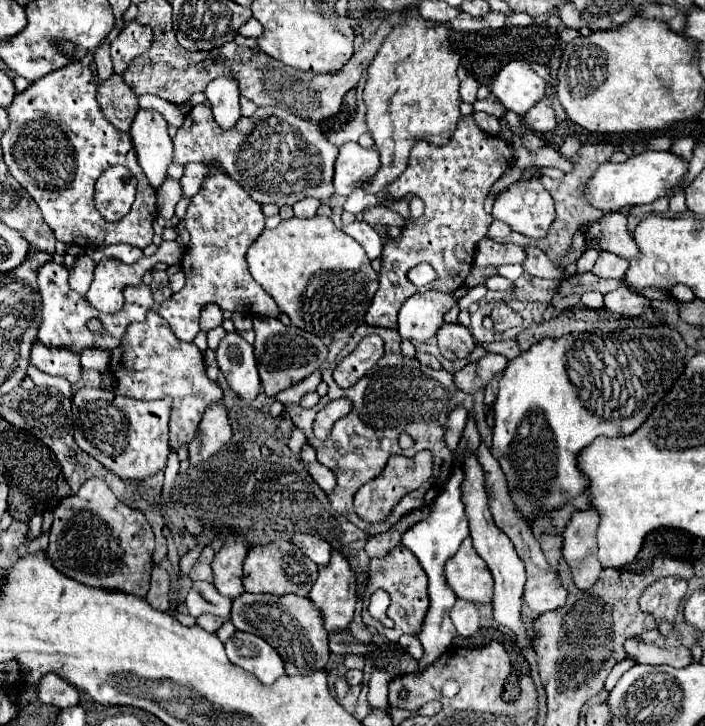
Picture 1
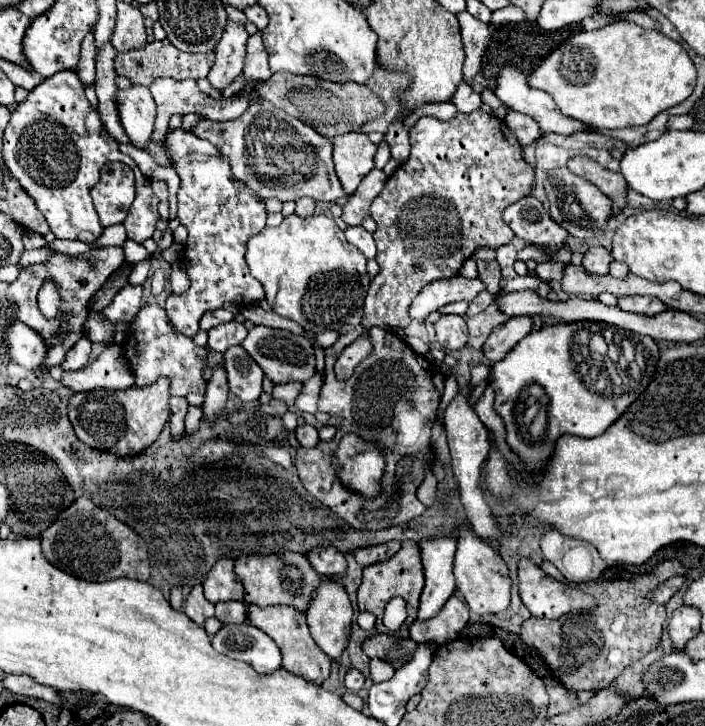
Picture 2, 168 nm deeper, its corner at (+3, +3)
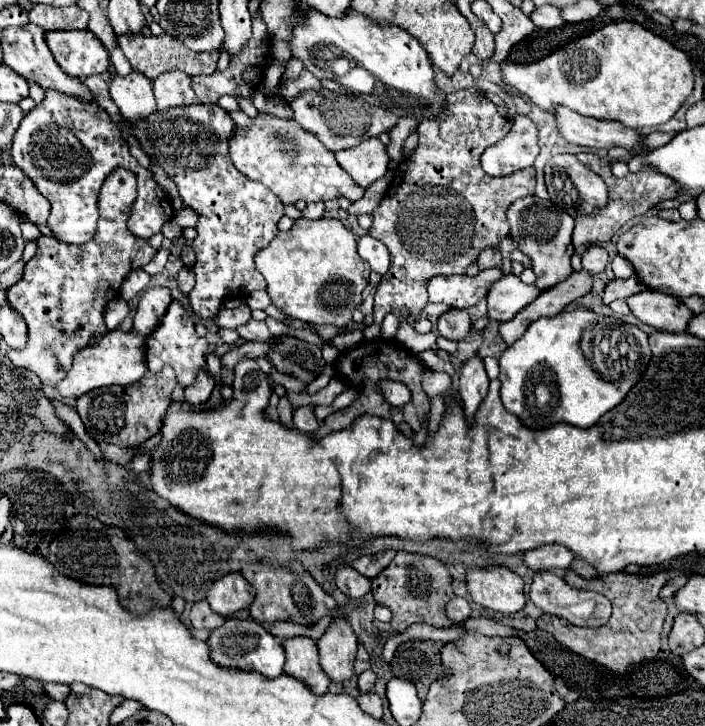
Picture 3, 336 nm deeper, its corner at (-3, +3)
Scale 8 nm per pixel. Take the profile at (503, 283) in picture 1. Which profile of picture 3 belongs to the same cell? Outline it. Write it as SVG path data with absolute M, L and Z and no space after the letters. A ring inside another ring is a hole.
M578 154L578 160L582 164L586 164L590 170L594 170L606 182L612 202L608 202L606 208L598 210L596 214L580 216L576 220L576 228L574 228L574 234L572 234L574 248L584 246L584 244L590 246L590 244L598 244L598 242L608 242L628 220L632 220L634 216L646 214L652 206L656 206L662 200L674 198L678 194L678 190L680 190L680 188L676 188L676 184L672 180L668 180L666 176L662 176L656 170L650 170L650 168L646 168L646 170L642 170L638 174L628 174L624 178L616 178L612 174L612 170L610 170L610 164L606 160L602 160L600 156L596 156L596 154Z

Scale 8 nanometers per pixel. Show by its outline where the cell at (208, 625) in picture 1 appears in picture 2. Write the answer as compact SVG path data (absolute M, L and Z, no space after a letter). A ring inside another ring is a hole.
M194 586L192 592L190 592L190 596L188 596L188 600L186 600L186 606L182 608L182 612L184 612L190 620L194 620L196 624L202 626L206 618L214 616L214 604L210 604L210 602L204 598L202 586Z

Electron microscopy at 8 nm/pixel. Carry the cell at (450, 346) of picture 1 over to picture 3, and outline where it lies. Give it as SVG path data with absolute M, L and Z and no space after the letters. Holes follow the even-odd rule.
M452 308L438 318L436 326L438 326L438 336L444 336L452 342L460 342L470 334L472 322L470 322L470 316L466 310Z

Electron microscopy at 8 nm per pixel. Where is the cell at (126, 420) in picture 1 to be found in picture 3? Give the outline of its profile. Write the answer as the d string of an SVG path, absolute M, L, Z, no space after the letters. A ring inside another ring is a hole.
M164 366L162 372L148 372L142 380L156 380L156 386L148 386L144 382L130 386L106 386L100 390L92 390L76 400L76 412L80 414L86 432L96 442L108 442L120 448L142 446L162 428L162 420L170 406L170 394L176 386L176 374L170 366Z

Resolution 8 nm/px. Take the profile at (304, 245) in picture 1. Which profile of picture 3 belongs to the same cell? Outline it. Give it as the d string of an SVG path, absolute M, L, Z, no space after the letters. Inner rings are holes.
M298 218L288 232L278 232L276 238L254 256L254 262L268 282L266 290L272 298L272 304L282 312L286 312L288 316L312 324L346 326L350 318L344 322L342 312L350 312L354 306L362 304L362 292L368 284L370 274L368 264L364 264L364 260L360 260L356 252L356 236L336 218L320 218L320 220Z

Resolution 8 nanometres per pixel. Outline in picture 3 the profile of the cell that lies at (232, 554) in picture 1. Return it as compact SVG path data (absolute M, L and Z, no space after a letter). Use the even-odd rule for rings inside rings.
M230 572L228 576L212 584L206 600L214 612L226 616L236 610L248 608L254 600L254 588L248 584L248 580L244 580L240 572Z

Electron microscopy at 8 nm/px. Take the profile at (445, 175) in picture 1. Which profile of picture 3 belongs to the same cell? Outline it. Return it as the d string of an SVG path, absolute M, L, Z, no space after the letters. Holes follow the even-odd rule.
M458 90L446 98L446 104L442 108L440 118L436 120L422 120L418 126L420 142L416 150L406 156L396 172L390 188L386 190L382 204L374 210L372 218L374 224L368 230L370 236L376 236L380 242L384 242L390 250L390 268L382 276L376 296L374 296L374 322L364 328L364 338L366 340L376 340L380 338L380 326L382 320L388 312L394 310L408 310L410 316L418 316L426 302L428 302L428 292L426 292L426 282L430 276L438 274L466 274L466 268L476 262L478 254L484 248L498 248L500 242L508 236L508 220L506 220L506 210L510 204L518 198L532 196L536 188L536 168L524 168L520 172L514 172L512 176L502 176L494 178L482 172L480 166L480 154L500 142L506 134L510 132L510 120L500 116L496 110L496 104L480 96L478 90Z

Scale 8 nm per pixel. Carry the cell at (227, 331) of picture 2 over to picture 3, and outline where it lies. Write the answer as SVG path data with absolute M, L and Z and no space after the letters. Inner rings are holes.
M250 320L248 324L244 324L244 326L238 330L238 334L240 334L244 340L250 340L250 342L252 342L252 340L266 342L266 340L272 338L268 326L266 326L264 322L256 322L256 320Z

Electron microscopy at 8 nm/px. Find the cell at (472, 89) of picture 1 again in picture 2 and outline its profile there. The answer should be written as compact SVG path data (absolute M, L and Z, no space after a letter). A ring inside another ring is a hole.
M468 12L458 14L460 22L460 32L462 32L462 42L466 50L466 62L464 62L464 78L470 80L476 76L480 70L480 62L484 56L484 50L490 42L490 26L482 24Z

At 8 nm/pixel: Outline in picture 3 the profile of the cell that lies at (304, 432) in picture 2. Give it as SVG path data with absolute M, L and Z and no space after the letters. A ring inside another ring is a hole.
M302 406L294 410L294 424L300 432L316 432L318 430L318 420L314 418L312 406Z

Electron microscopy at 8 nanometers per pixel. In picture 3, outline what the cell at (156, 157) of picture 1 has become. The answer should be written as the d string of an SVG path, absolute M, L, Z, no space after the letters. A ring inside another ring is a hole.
M130 74L126 78L114 76L110 82L110 96L120 108L126 122L136 124L156 112L156 98L152 92L152 80L144 74Z

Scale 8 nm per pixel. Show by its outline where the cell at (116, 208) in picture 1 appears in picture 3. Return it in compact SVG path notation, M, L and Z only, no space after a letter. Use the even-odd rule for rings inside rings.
M116 168L116 172L112 172L106 178L106 182L100 190L98 234L90 242L80 244L80 246L64 244L64 242L58 242L56 238L50 238L50 236L40 236L36 242L38 254L30 262L26 262L22 280L18 280L14 286L8 288L8 304L12 304L12 308L16 312L20 312L28 324L26 348L24 350L8 350L8 358L14 366L20 366L20 368L34 372L42 380L44 386L56 386L68 374L68 368L72 366L76 352L88 344L90 336L106 330L104 316L102 316L106 304L120 294L122 280L132 270L148 264L156 252L156 248L150 248L146 244L146 240L132 236L132 232L126 228L126 220L132 212L132 204L134 204L136 196L138 196L136 174L128 172L126 168Z

